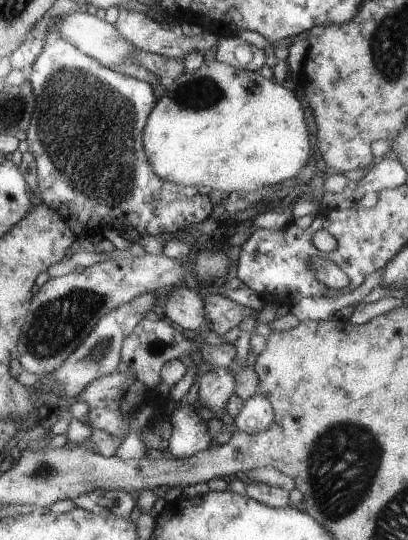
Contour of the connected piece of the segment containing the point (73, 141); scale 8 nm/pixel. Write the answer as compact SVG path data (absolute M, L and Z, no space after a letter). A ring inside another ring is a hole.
M54 18L51 19L48 30L43 35L45 45L38 58L31 66L32 73L28 84L32 84L34 88L34 96L36 96L36 108L34 108L34 116L28 128L27 143L29 144L28 152L34 156L37 162L38 192L40 192L39 202L44 203L51 208L59 218L69 226L69 229L76 236L85 234L86 232L103 233L107 229L117 229L120 225L127 225L138 231L140 236L157 235L157 234L175 234L184 231L191 224L202 222L209 218L213 212L214 205L210 201L208 194L203 194L198 187L185 187L184 185L172 184L158 178L154 174L150 166L147 154L144 152L143 128L150 116L150 111L157 103L158 96L154 94L152 86L147 81L141 81L136 77L124 75L116 71L112 71L110 67L105 67L94 58L86 56L81 50L78 50L71 42L68 42L58 31L54 25Z

